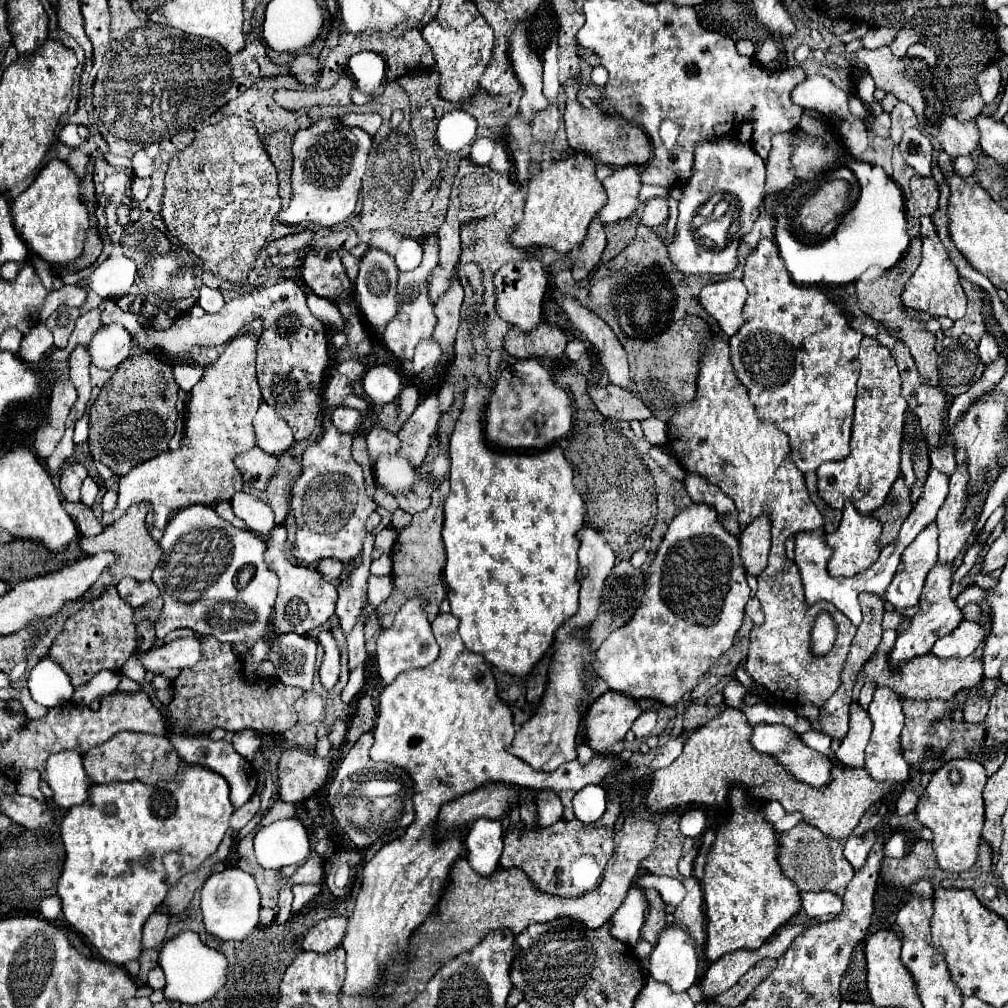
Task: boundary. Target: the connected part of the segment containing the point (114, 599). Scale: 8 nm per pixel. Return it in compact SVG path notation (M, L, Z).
M108 587L98 599L86 603L74 617L66 621L64 631L54 639L48 657L70 675L74 687L80 687L102 669L120 671L128 657L136 651L132 613L134 609L118 597L116 587Z

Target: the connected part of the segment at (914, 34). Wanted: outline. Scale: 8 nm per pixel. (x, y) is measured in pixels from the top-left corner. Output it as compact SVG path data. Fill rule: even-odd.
M913 27L902 28L892 43L890 43L890 49L892 53L897 57L905 57L908 47L918 42L924 41L922 33L918 32Z

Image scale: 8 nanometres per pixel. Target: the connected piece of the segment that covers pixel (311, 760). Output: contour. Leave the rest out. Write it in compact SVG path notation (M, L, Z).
M286 749L278 761L280 799L286 803L302 803L328 777L330 757L320 759L300 749Z

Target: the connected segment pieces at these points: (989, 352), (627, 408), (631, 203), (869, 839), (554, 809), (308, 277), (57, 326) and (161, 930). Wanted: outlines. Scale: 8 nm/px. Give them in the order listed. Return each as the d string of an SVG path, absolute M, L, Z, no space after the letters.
M984 333L984 335L982 335L982 341L980 341L980 345L978 345L978 351L980 351L980 359L982 359L986 365L992 363L992 361L1000 355L998 345L996 345L996 339L994 339L990 333Z
M588 385L588 395L604 417L614 417L620 421L642 421L652 417L652 411L638 397L630 395L618 385Z
M634 167L616 169L610 177L602 181L608 201L600 209L598 217L602 223L614 223L618 219L626 219L632 215L632 211L640 205L638 191L640 191L640 173Z
M866 831L864 835L856 837L856 835L850 835L846 839L846 847L844 847L844 857L850 861L850 865L858 871L864 867L866 863L866 857L868 857L868 851L872 849L876 841L876 835L874 831Z
M538 791L536 793L536 823L540 827L554 825L562 817L562 803L554 791Z
M310 249L304 257L302 277L306 285L320 297L336 299L336 287L350 291L350 281L342 267L336 251L330 249Z
M60 307L60 309L56 309L56 311L48 317L46 325L48 325L48 329L50 329L52 335L54 335L54 345L56 345L56 347L66 347L68 337L70 337L70 333L72 333L74 325L76 325L78 315L80 315L78 309Z
M152 913L144 925L144 933L142 933L142 947L144 949L154 949L160 947L166 939L166 929L170 923L170 915L168 913Z

